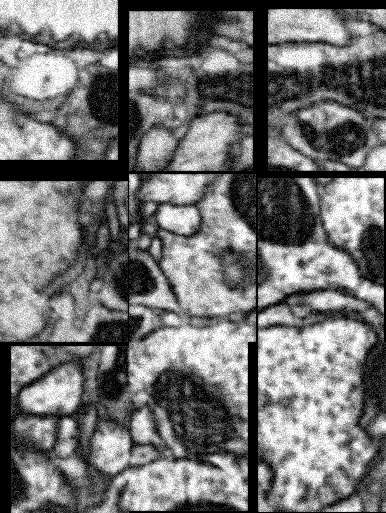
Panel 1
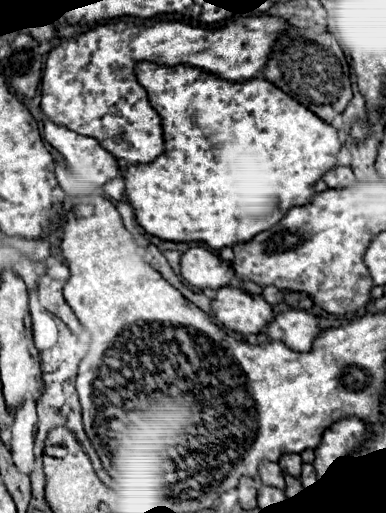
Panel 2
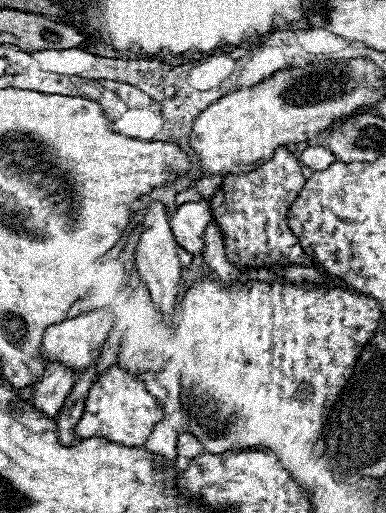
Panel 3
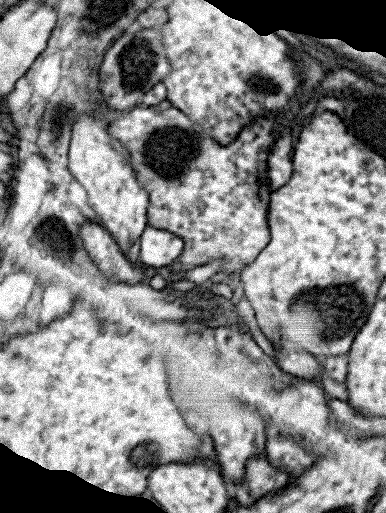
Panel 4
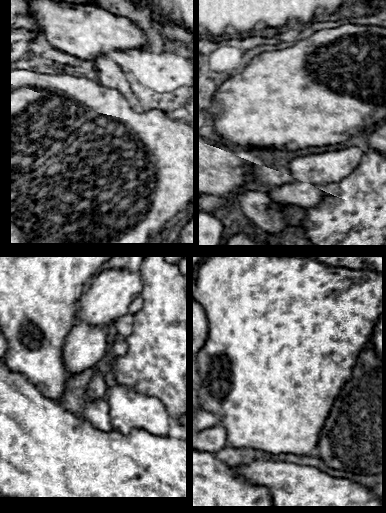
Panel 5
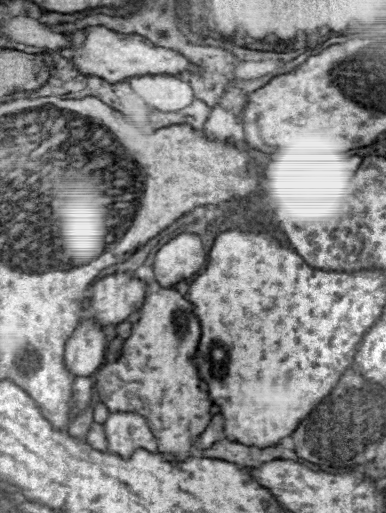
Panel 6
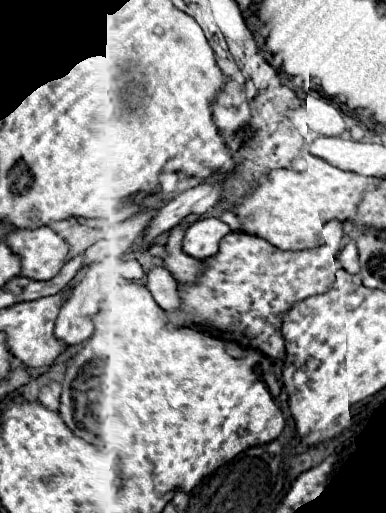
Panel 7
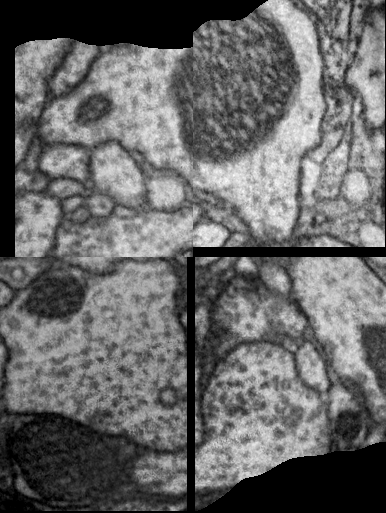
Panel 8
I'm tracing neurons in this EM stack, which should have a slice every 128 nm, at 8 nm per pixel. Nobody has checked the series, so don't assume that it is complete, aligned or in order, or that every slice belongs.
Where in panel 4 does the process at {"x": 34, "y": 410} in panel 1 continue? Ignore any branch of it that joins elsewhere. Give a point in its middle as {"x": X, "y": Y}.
{"x": 238, "y": 435}

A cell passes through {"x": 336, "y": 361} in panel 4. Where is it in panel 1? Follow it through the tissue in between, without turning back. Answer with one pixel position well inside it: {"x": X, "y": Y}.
{"x": 140, "y": 456}

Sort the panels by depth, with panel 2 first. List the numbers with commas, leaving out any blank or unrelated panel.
2, 6, 5, 8, 3, 7, 4, 1

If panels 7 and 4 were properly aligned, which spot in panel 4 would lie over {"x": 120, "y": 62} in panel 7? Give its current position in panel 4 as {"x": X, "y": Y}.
{"x": 45, "y": 411}

